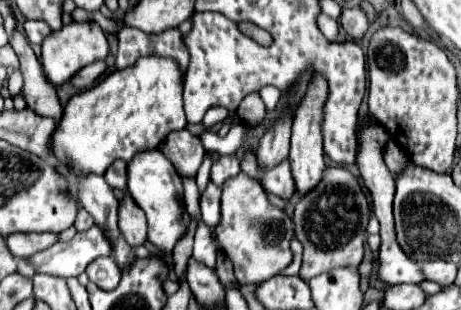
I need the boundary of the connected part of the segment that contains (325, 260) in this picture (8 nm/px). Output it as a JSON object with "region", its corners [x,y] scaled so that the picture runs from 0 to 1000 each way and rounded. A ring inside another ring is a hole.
{"region":[[[714,535],[701,555],[701,574],[675,626],[662,626],[640,658],[636,716],[640,735],[657,735],[657,858],[653,897],[675,903],[679,890],[722,871],[722,865],[774,865],[787,839],[796,723],[805,697],[805,652],[792,639],[792,619],[757,548]]]}

